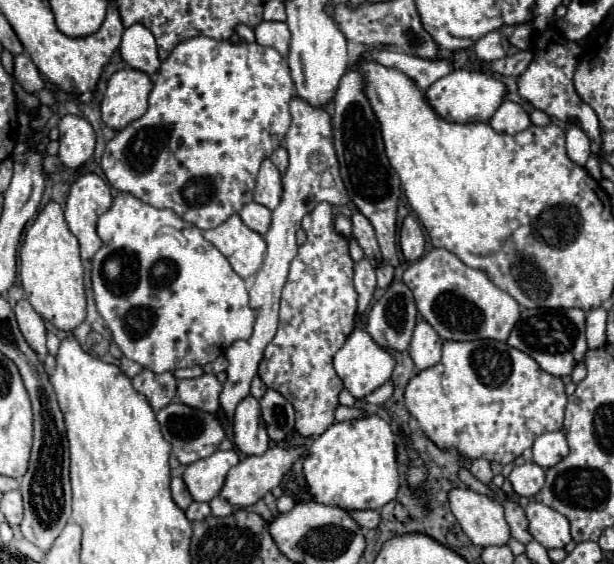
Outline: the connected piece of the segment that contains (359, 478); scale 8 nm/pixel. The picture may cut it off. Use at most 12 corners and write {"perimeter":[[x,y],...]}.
{"perimeter":[[333,423],[303,475],[317,503],[381,509],[399,489],[397,433]]}

